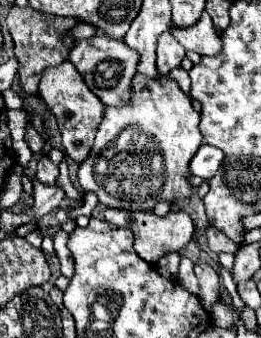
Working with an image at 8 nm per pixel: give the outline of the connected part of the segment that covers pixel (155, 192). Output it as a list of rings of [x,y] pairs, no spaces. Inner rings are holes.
[[[135,73],[133,81],[131,81],[131,101],[129,101],[127,105],[123,105],[123,107],[107,107],[105,113],[103,113],[103,121],[99,123],[99,129],[97,129],[97,135],[95,135],[95,141],[93,141],[93,147],[91,147],[91,153],[89,153],[87,159],[101,159],[101,163],[93,163],[93,161],[81,163],[81,165],[85,165],[85,173],[79,173],[79,183],[81,183],[81,187],[83,187],[85,191],[95,191],[97,197],[99,197],[99,201],[101,201],[103,205],[107,205],[107,207],[129,209],[129,211],[139,211],[139,209],[141,209],[141,211],[151,211],[159,201],[169,201],[169,203],[173,203],[173,201],[179,199],[179,197],[189,197],[189,195],[191,195],[191,185],[189,185],[189,181],[187,181],[187,177],[189,177],[189,161],[191,161],[191,157],[197,153],[197,149],[201,147],[201,143],[203,143],[203,135],[201,135],[201,131],[199,131],[199,113],[193,109],[189,97],[179,89],[177,81],[175,81],[171,75],[147,77],[147,75],[143,75],[143,73]],[[127,125],[137,125],[147,137],[151,137],[151,139],[143,145],[143,153],[133,151],[133,147],[129,147],[129,151],[127,151],[127,149],[123,151],[123,129],[125,129]]]

